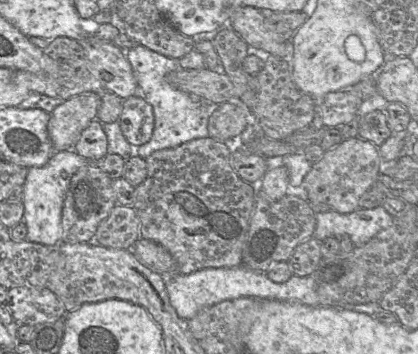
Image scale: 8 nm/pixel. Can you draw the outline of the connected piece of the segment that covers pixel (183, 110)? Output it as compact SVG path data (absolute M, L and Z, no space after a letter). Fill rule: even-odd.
M140 44L128 50L126 56L138 85L138 93L134 96L141 96L151 104L155 119L151 139L141 146L131 145L131 156L147 159L156 151L175 148L191 140L208 137L209 116L211 108L215 106L171 86L166 81L167 75L179 69L179 60L161 55Z

